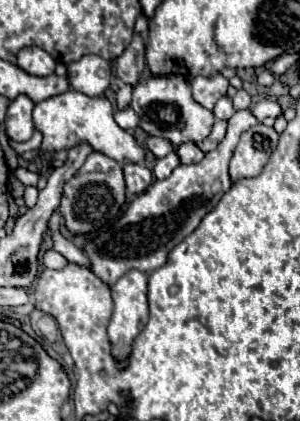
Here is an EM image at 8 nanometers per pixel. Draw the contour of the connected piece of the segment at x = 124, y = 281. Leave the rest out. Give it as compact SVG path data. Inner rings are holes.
M129 270L127 274L123 274L117 284L111 288L113 292L113 302L115 302L115 310L107 328L109 340L111 340L111 354L115 356L115 360L119 362L119 368L127 368L127 358L131 354L131 344L137 338L137 334L143 330L143 326L147 324L149 318L149 310L147 310L147 276L139 270Z

